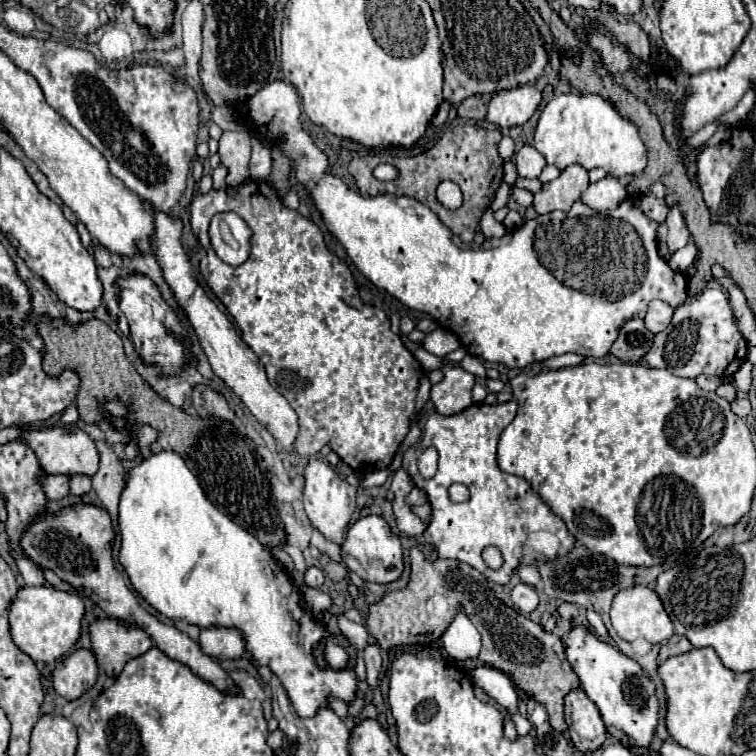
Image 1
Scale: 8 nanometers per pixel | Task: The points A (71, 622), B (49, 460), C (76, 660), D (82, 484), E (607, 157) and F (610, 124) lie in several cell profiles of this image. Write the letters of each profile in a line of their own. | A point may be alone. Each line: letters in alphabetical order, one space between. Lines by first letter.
A
B
C
D
E F

